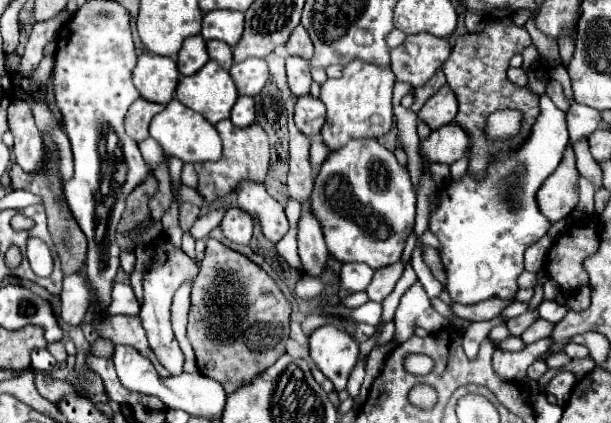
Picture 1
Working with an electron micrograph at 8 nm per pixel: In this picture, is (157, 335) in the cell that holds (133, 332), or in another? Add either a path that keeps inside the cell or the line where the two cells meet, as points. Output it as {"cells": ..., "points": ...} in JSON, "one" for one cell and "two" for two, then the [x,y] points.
{"cells":"two","points":[[139,315],[144,330],[146,330],[150,348],[154,351],[160,364],[170,372],[170,377]]}

